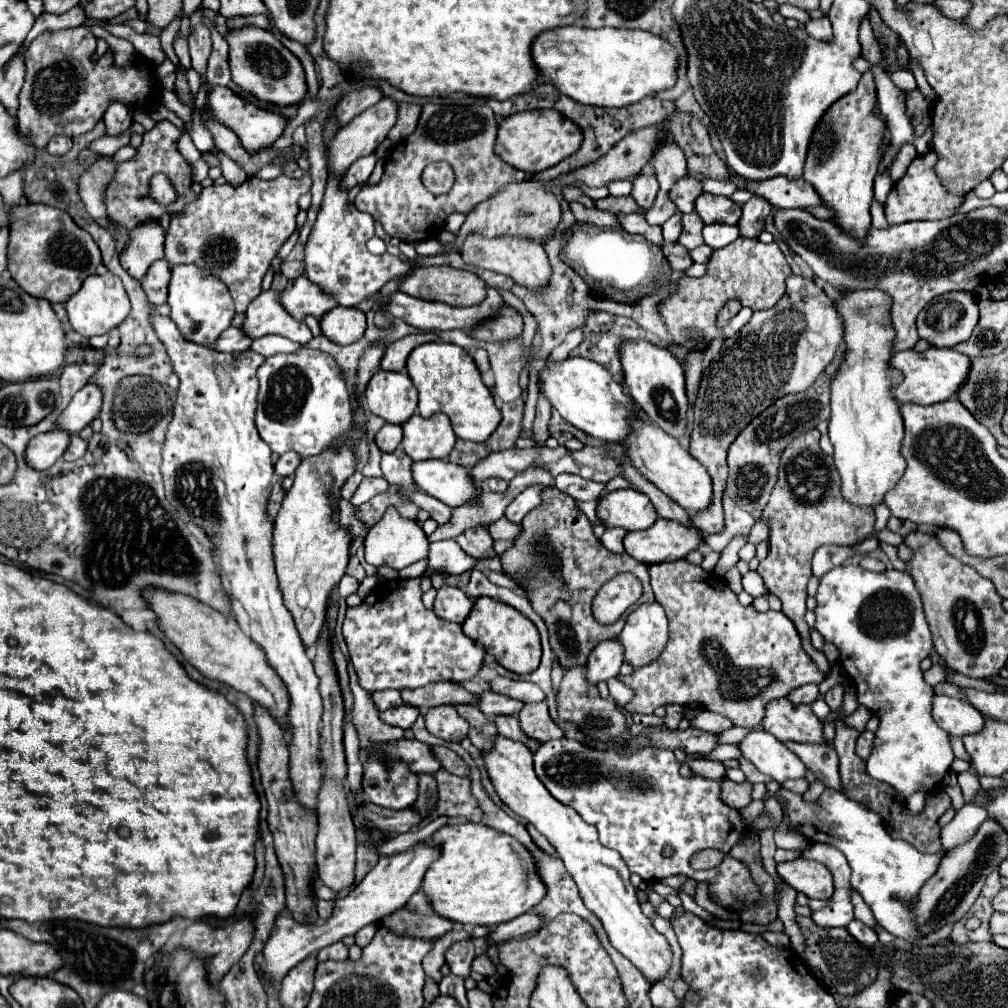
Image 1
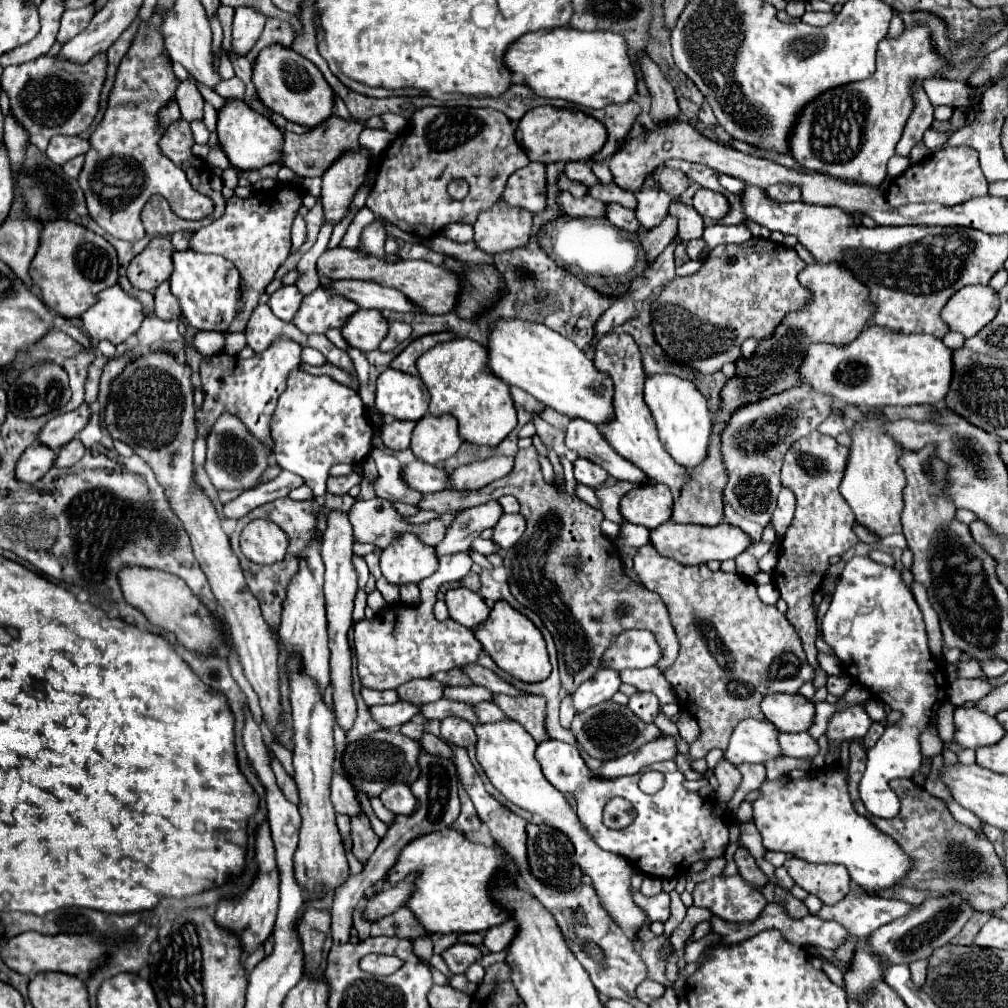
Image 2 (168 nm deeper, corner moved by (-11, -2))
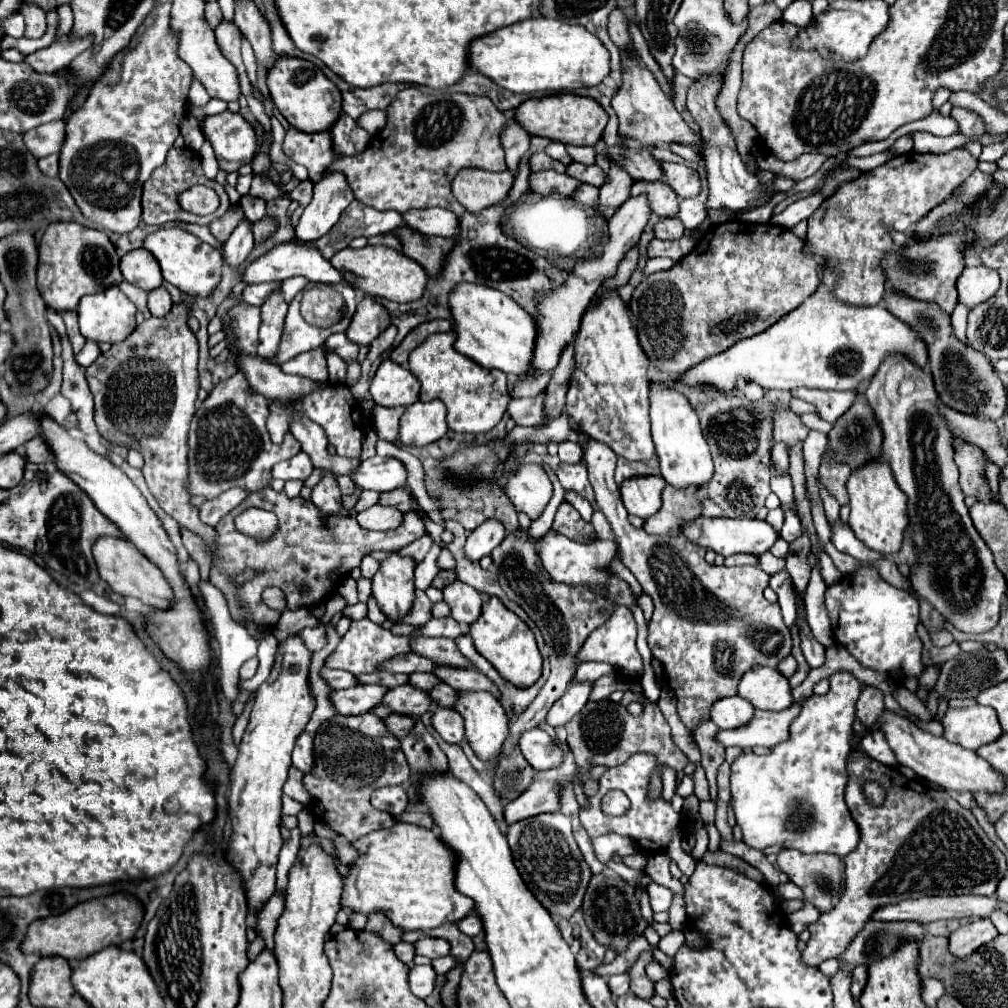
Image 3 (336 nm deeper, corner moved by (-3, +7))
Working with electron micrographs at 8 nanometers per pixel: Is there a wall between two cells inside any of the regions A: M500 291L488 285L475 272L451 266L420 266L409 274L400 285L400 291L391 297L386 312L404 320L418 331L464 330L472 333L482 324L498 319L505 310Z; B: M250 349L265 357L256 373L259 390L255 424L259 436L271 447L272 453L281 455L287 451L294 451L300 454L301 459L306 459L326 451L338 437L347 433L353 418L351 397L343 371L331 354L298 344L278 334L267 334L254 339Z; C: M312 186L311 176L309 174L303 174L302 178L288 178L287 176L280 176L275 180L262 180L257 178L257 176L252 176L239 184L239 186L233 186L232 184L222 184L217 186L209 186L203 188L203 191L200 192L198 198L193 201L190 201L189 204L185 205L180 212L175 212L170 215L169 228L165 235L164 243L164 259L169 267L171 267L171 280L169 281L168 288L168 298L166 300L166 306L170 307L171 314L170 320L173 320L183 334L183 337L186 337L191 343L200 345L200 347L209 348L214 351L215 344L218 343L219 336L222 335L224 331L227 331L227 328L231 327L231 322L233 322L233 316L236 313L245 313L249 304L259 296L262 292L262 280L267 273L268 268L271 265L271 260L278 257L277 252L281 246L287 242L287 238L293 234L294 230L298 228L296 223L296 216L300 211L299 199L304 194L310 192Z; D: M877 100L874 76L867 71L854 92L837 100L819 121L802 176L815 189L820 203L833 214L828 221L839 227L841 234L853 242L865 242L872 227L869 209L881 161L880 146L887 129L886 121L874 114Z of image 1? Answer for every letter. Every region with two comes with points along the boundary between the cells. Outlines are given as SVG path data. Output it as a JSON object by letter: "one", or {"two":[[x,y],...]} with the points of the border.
{"A":{"two":[[488,287],[485,299],[468,306],[449,305],[443,301],[414,297],[400,291]]},"B":{"two":[[301,347],[291,352],[274,353],[265,358]]},"C":{"two":[[171,268],[182,263],[190,263],[201,270],[210,272],[228,289],[236,312]]},"D":"one"}

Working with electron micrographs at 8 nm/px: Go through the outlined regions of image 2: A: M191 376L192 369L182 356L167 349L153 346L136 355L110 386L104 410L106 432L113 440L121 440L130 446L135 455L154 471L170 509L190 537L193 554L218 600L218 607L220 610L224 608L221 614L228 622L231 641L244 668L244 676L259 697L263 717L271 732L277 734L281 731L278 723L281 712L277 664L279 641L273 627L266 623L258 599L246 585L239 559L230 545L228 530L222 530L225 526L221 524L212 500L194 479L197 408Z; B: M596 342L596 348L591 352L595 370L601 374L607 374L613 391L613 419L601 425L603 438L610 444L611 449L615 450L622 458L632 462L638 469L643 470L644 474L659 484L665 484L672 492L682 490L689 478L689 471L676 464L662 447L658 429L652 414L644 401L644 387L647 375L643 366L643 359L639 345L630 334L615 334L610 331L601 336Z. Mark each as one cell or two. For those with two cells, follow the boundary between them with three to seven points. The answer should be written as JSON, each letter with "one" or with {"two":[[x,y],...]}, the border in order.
{"A":"one","B":"one"}

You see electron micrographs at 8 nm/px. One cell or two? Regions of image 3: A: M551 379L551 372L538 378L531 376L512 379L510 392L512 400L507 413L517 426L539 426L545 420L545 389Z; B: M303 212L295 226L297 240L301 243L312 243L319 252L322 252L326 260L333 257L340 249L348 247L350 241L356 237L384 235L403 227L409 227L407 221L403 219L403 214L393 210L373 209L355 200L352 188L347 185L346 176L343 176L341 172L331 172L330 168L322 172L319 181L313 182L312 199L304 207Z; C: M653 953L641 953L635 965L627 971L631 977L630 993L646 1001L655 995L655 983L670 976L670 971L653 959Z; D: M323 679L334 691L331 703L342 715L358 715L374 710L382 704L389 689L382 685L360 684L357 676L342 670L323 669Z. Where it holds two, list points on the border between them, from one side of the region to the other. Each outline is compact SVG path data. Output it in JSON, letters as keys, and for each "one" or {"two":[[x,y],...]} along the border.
{"A":{"two":[[543,393],[535,397],[512,398]]},"B":{"two":[[355,200],[340,213],[336,223],[328,232],[311,242]]},"C":{"two":[[652,958],[644,966],[644,969],[645,974],[654,984]]},"D":{"two":[[361,684],[347,688],[334,690]]}}

